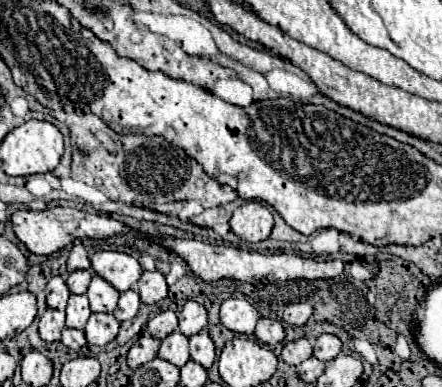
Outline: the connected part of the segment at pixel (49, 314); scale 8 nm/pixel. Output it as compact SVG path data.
M48 308L40 318L40 336L44 342L60 340L60 332L64 330L64 312Z

